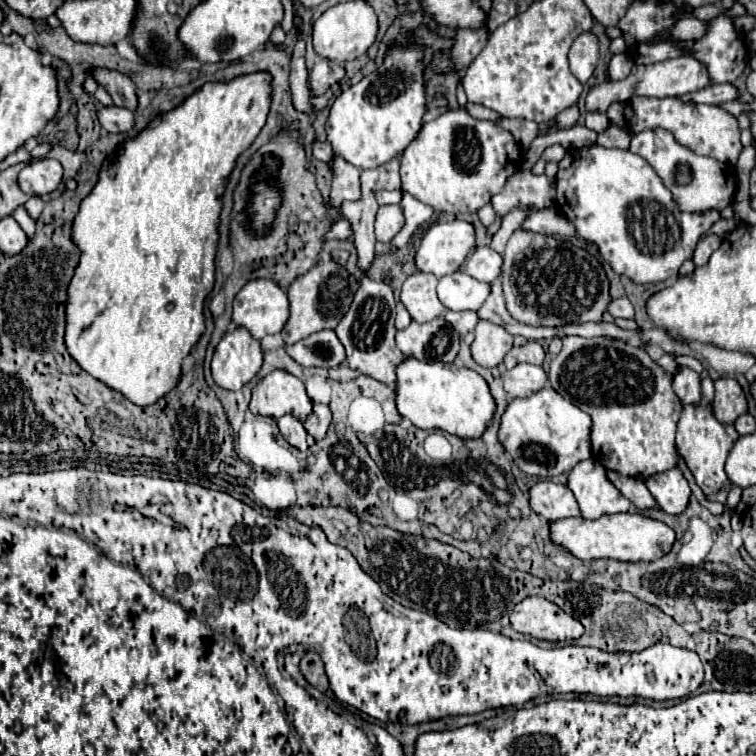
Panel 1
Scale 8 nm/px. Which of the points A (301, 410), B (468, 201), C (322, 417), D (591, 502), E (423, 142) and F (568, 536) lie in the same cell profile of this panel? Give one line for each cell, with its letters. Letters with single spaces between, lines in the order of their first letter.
A
B E
C
D
F

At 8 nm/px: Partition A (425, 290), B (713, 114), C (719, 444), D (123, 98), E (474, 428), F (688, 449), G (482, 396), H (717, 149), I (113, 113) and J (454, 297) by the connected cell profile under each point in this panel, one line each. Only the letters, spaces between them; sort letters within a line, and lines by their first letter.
A
B H
C F
D
E G
I
J

